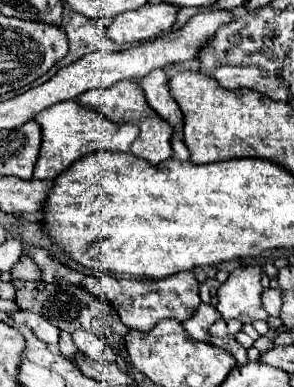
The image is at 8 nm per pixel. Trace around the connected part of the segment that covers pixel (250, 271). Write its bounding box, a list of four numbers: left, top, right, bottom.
[218,266,268,322]

